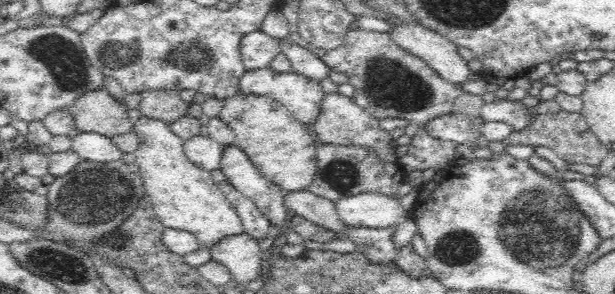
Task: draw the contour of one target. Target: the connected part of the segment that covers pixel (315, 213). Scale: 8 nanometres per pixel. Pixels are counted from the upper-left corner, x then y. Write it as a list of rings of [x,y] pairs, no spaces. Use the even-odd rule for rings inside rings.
[[[308,189],[285,193],[283,203],[291,216],[300,216],[339,235],[346,228],[336,213],[335,204],[312,194]]]

